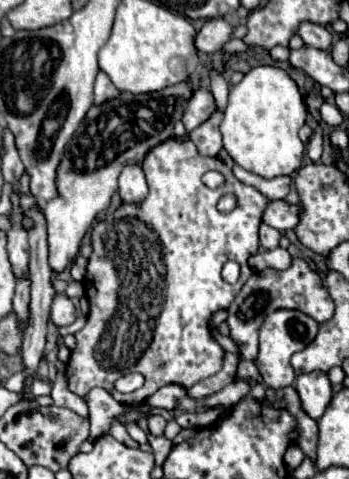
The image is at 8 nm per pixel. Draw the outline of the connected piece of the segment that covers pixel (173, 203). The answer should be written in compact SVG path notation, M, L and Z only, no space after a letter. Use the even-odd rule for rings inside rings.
M188 138L164 140L148 152L142 168L150 188L148 196L142 202L122 204L114 212L114 218L104 220L106 226L92 228L92 256L82 282L90 302L90 312L86 326L74 334L76 348L72 350L66 366L68 388L74 394L84 396L90 388L100 386L106 388L120 404L140 404L166 384L190 388L198 380L208 378L222 368L224 350L220 350L220 344L212 338L208 320L214 312L232 304L252 274L248 258L258 252L258 226L268 206L268 198L258 188L236 180L232 170L220 158L200 156L194 142ZM208 170L222 172L226 176L226 184L216 190L204 186L202 176ZM226 194L236 196L236 208L230 214L220 214L216 204ZM228 260L242 266L242 274L236 284L222 280L220 272ZM130 372L144 374L144 386L132 394L116 392L114 380Z

